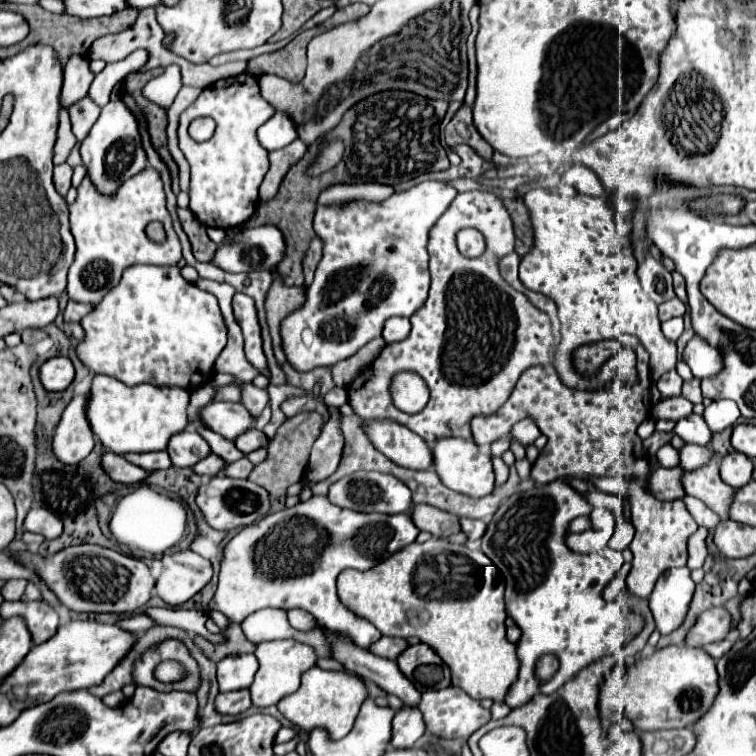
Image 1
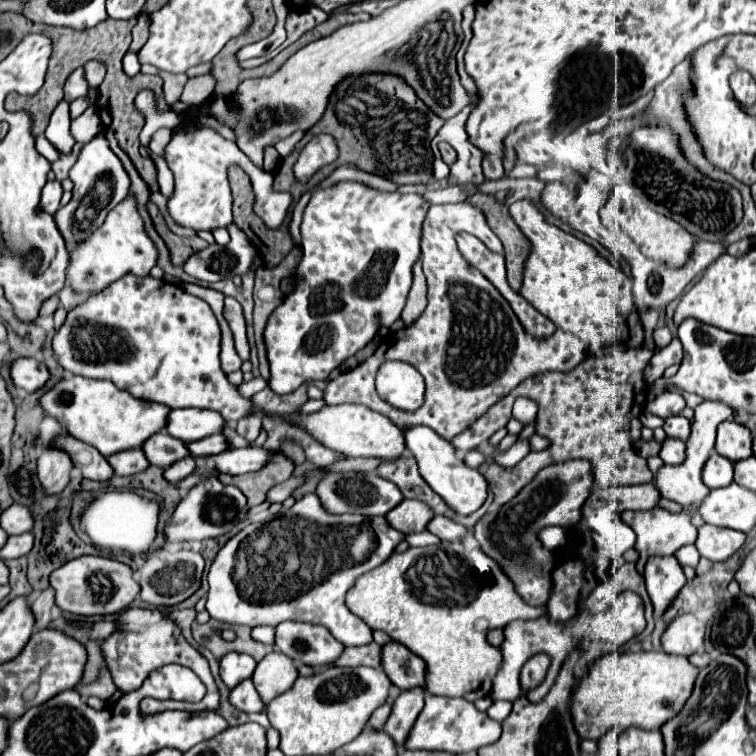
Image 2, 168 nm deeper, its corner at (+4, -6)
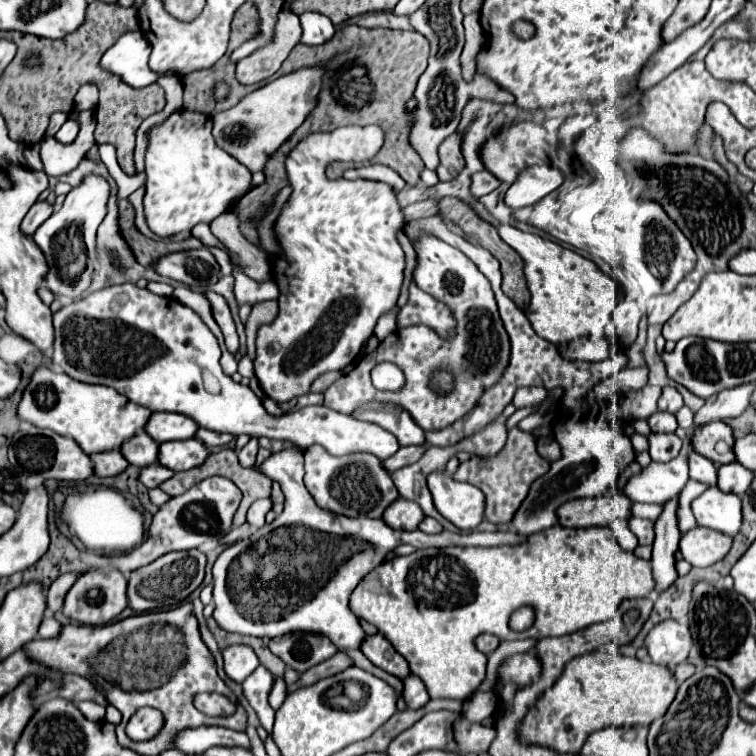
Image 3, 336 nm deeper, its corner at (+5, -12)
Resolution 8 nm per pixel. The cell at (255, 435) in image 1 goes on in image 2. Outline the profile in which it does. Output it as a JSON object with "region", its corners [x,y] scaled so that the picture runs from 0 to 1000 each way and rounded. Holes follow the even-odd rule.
{"region":[[[284,574],[279,579],[269,579],[263,585],[253,585],[253,587],[247,587],[247,593],[253,595],[253,603],[271,606],[274,601],[290,601],[290,598],[303,595],[306,587],[303,587],[303,582],[295,574]]]}

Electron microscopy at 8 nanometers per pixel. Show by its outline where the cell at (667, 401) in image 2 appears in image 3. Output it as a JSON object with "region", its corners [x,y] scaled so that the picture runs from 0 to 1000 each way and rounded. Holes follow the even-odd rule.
{"region":[[[889,511],[876,513],[876,524],[870,529],[870,542],[878,542],[878,545],[889,545],[892,548],[902,537],[905,537],[905,532],[902,532],[902,524],[899,524],[899,519],[894,513],[889,513]]]}

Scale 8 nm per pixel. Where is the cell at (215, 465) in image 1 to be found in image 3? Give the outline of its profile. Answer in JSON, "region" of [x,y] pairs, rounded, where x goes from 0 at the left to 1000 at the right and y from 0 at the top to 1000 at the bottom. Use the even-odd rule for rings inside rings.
{"region":[[[198,614],[198,616],[190,616],[185,622],[185,630],[183,635],[193,643],[193,646],[206,646],[209,640],[214,640],[214,635],[222,635],[230,624],[225,624],[222,619],[214,619],[212,614]]]}

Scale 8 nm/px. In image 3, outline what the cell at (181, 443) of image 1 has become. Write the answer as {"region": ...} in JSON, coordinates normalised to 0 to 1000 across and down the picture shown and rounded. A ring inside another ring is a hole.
{"region":[[[190,569],[180,571],[172,582],[167,582],[159,590],[159,598],[169,608],[169,614],[177,614],[183,619],[209,611],[209,585],[193,579]]]}

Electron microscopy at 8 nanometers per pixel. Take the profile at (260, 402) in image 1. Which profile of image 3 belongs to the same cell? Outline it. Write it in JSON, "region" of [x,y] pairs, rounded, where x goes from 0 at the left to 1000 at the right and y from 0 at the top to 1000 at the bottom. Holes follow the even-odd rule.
{"region":[[[333,579],[333,582],[317,595],[317,601],[315,601],[317,614],[320,614],[323,619],[336,619],[336,614],[339,614],[339,601],[341,601],[341,582]]]}

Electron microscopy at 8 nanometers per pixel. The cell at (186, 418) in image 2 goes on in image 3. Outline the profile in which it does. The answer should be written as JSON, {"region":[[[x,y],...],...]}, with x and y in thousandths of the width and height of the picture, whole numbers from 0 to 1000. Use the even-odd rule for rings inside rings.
{"region":[[[201,545],[190,571],[204,579],[209,587],[222,585],[222,582],[246,582],[257,579],[262,563],[241,548],[225,548],[225,545]]]}

